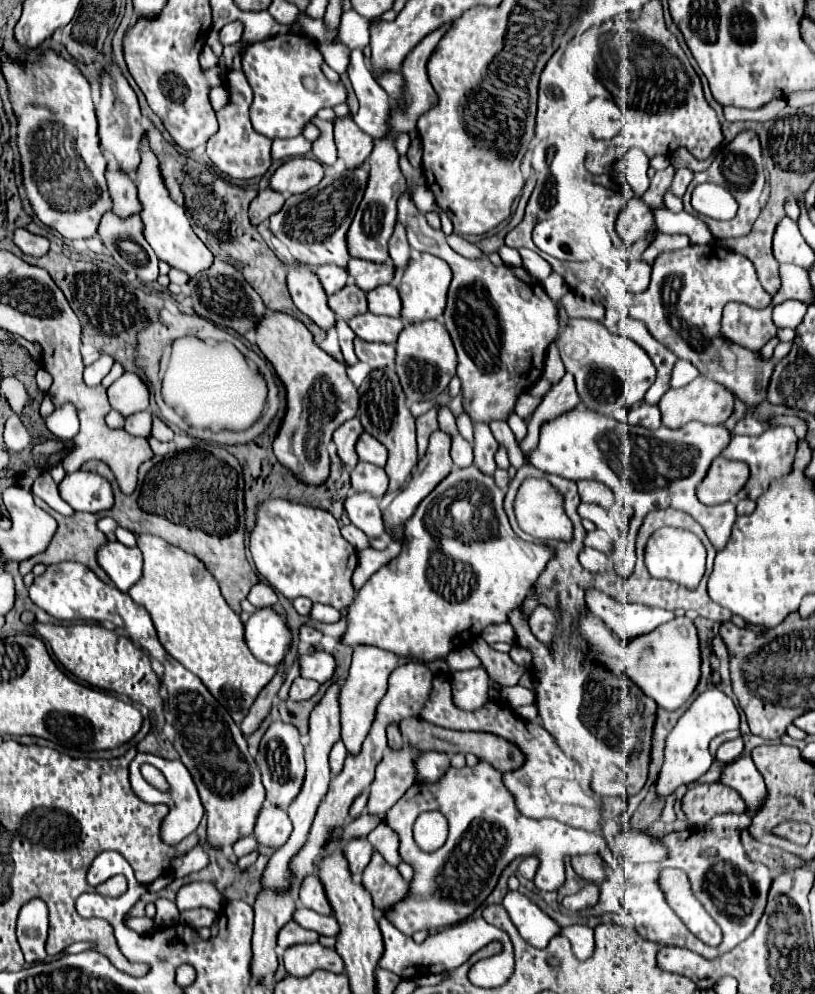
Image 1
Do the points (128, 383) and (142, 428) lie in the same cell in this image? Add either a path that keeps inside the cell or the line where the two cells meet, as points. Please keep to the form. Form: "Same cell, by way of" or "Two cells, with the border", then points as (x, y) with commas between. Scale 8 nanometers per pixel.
Two cells, with the border (126, 419), (129, 418), (129, 416), (132, 416), (133, 414), (142, 412), (143, 410), (151, 409)

